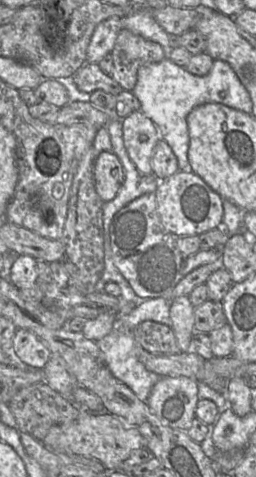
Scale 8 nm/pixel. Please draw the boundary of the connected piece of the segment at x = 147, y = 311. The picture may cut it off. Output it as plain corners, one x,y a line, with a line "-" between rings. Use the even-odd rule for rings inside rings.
163,297
140,300
139,304
127,315
116,317
114,329
134,330
143,321
151,320
172,326
170,319
170,300

